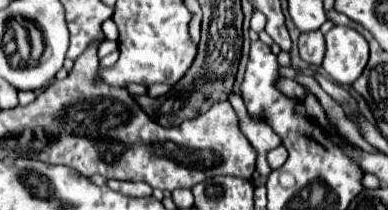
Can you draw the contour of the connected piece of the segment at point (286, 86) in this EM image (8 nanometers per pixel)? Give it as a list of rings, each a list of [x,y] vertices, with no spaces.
[[[283,77],[283,81],[279,83],[279,87],[281,87],[281,91],[287,95],[291,95],[291,97],[299,97],[299,101],[303,101],[303,95],[305,95],[305,91],[301,89],[301,85],[297,83],[297,81],[291,81],[291,79],[285,79]]]

